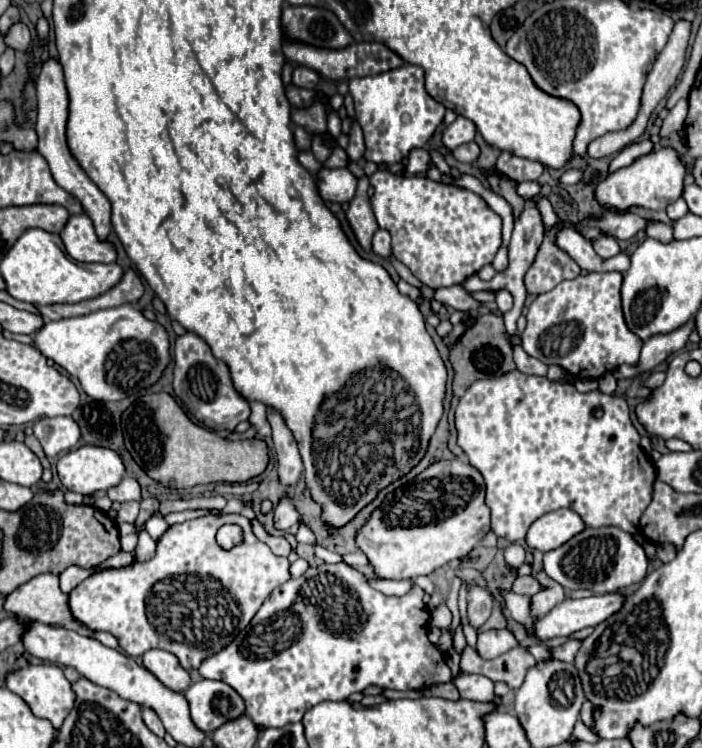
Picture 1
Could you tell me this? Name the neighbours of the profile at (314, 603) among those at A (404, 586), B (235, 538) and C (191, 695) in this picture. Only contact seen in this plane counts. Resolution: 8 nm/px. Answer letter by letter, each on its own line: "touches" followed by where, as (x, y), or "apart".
A: touches (384, 593)
B: apart
C: touches (231, 687)

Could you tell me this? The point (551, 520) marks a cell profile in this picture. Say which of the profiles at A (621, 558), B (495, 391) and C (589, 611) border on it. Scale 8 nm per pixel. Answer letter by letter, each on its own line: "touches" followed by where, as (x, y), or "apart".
A: touches (565, 542)
B: touches (552, 511)
C: apart

